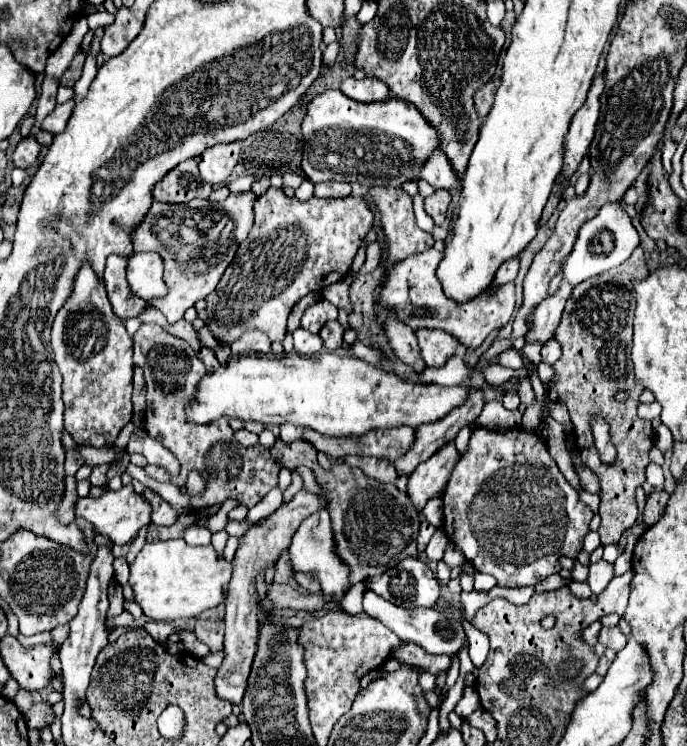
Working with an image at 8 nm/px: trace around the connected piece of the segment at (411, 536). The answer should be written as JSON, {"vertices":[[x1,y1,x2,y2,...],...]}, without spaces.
{"vertices":[[280,439,272,447,272,457,280,467,288,469,288,463,302,463,312,469,316,483,320,485,320,495,324,497,324,507,330,511,334,551,350,567,350,585,376,577,398,565,406,557,418,557,416,537,420,529,420,513,406,493,400,493,396,485,386,485,376,479,366,477,360,469,330,469,324,471,316,461,316,451,306,441,298,439,284,445]]}

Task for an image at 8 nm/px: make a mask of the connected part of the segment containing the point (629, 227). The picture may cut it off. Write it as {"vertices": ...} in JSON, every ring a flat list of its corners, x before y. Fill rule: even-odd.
{"vertices":[[620,203,604,205,592,221,586,221,582,225,576,241,596,241,598,243,596,265,592,267,592,277,624,263,640,243,638,233],[602,231,608,231,612,235,614,245,612,245,612,251,608,251,608,253,604,253,604,247,600,243]]}

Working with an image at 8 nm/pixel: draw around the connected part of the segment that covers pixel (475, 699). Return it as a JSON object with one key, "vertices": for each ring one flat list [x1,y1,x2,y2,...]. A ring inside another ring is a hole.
{"vertices":[[466,686,463,691,463,696,458,702,458,707,455,707,454,712,460,717,467,717,474,711,482,709,479,695,473,686]]}

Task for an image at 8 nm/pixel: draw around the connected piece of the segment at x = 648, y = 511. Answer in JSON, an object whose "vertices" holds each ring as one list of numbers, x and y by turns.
{"vertices":[[652,491,650,499,646,501,646,507,644,507,644,517,642,517,644,527,652,527,654,523,660,521,668,497,670,497,670,495,668,495,666,491]]}

